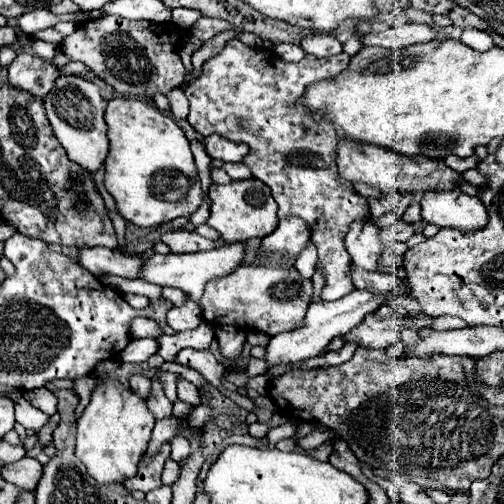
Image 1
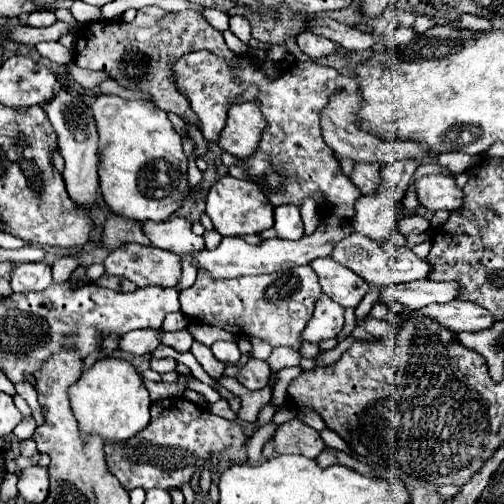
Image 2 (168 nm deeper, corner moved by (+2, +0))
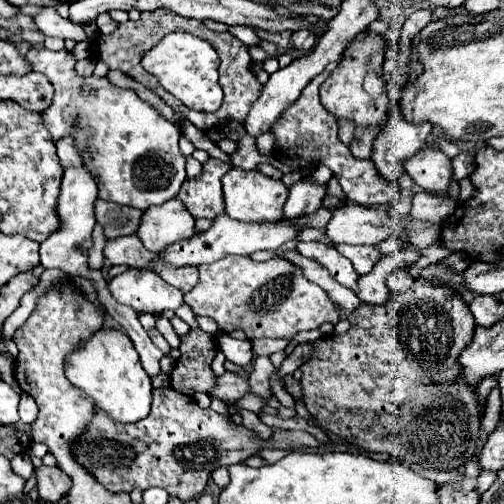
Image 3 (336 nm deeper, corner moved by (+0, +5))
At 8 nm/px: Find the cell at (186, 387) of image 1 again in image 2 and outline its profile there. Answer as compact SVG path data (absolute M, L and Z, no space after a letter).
M152 358L150 360L150 368L158 374L166 374L166 372L176 372L176 360L174 358L162 358L162 360L156 360Z

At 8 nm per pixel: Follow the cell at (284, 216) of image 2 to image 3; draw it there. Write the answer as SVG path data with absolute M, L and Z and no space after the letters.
M300 179L290 187L288 201L284 205L284 217L300 217L314 213L322 207L322 199L326 195L326 185L320 185L314 179Z

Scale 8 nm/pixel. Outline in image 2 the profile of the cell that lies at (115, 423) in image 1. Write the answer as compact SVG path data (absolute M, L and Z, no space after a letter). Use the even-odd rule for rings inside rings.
M118 358L98 360L86 370L76 384L70 386L70 402L74 416L80 424L80 432L86 436L100 436L106 442L126 442L150 424L150 398L130 362ZM148 402L148 408L144 408Z

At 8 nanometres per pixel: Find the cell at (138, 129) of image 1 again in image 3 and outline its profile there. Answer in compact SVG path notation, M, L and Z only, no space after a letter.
M32 47L26 59L32 63L32 69L46 75L56 89L52 107L42 115L52 141L56 143L66 137L66 127L72 121L76 121L78 129L86 133L84 145L88 161L84 161L84 167L96 177L98 199L146 211L150 205L162 205L176 197L186 179L184 155L178 149L180 131L176 125L166 121L132 89L116 87L106 77L70 77L74 57L66 49L48 51L44 47Z

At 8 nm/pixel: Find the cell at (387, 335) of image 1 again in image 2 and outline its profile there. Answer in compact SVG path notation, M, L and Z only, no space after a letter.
M450 300L446 304L430 304L418 312L422 312L422 316L438 320L442 328L448 328L452 332L478 332L490 328L496 322L494 316L486 312L486 308L478 304L466 304L460 300Z

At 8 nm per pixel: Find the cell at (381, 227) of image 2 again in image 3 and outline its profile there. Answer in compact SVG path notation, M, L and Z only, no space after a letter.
M400 101L390 103L388 121L372 145L372 161L380 175L388 181L398 181L404 171L404 159L412 157L426 145L426 137L432 131L432 123L408 123L402 115Z

